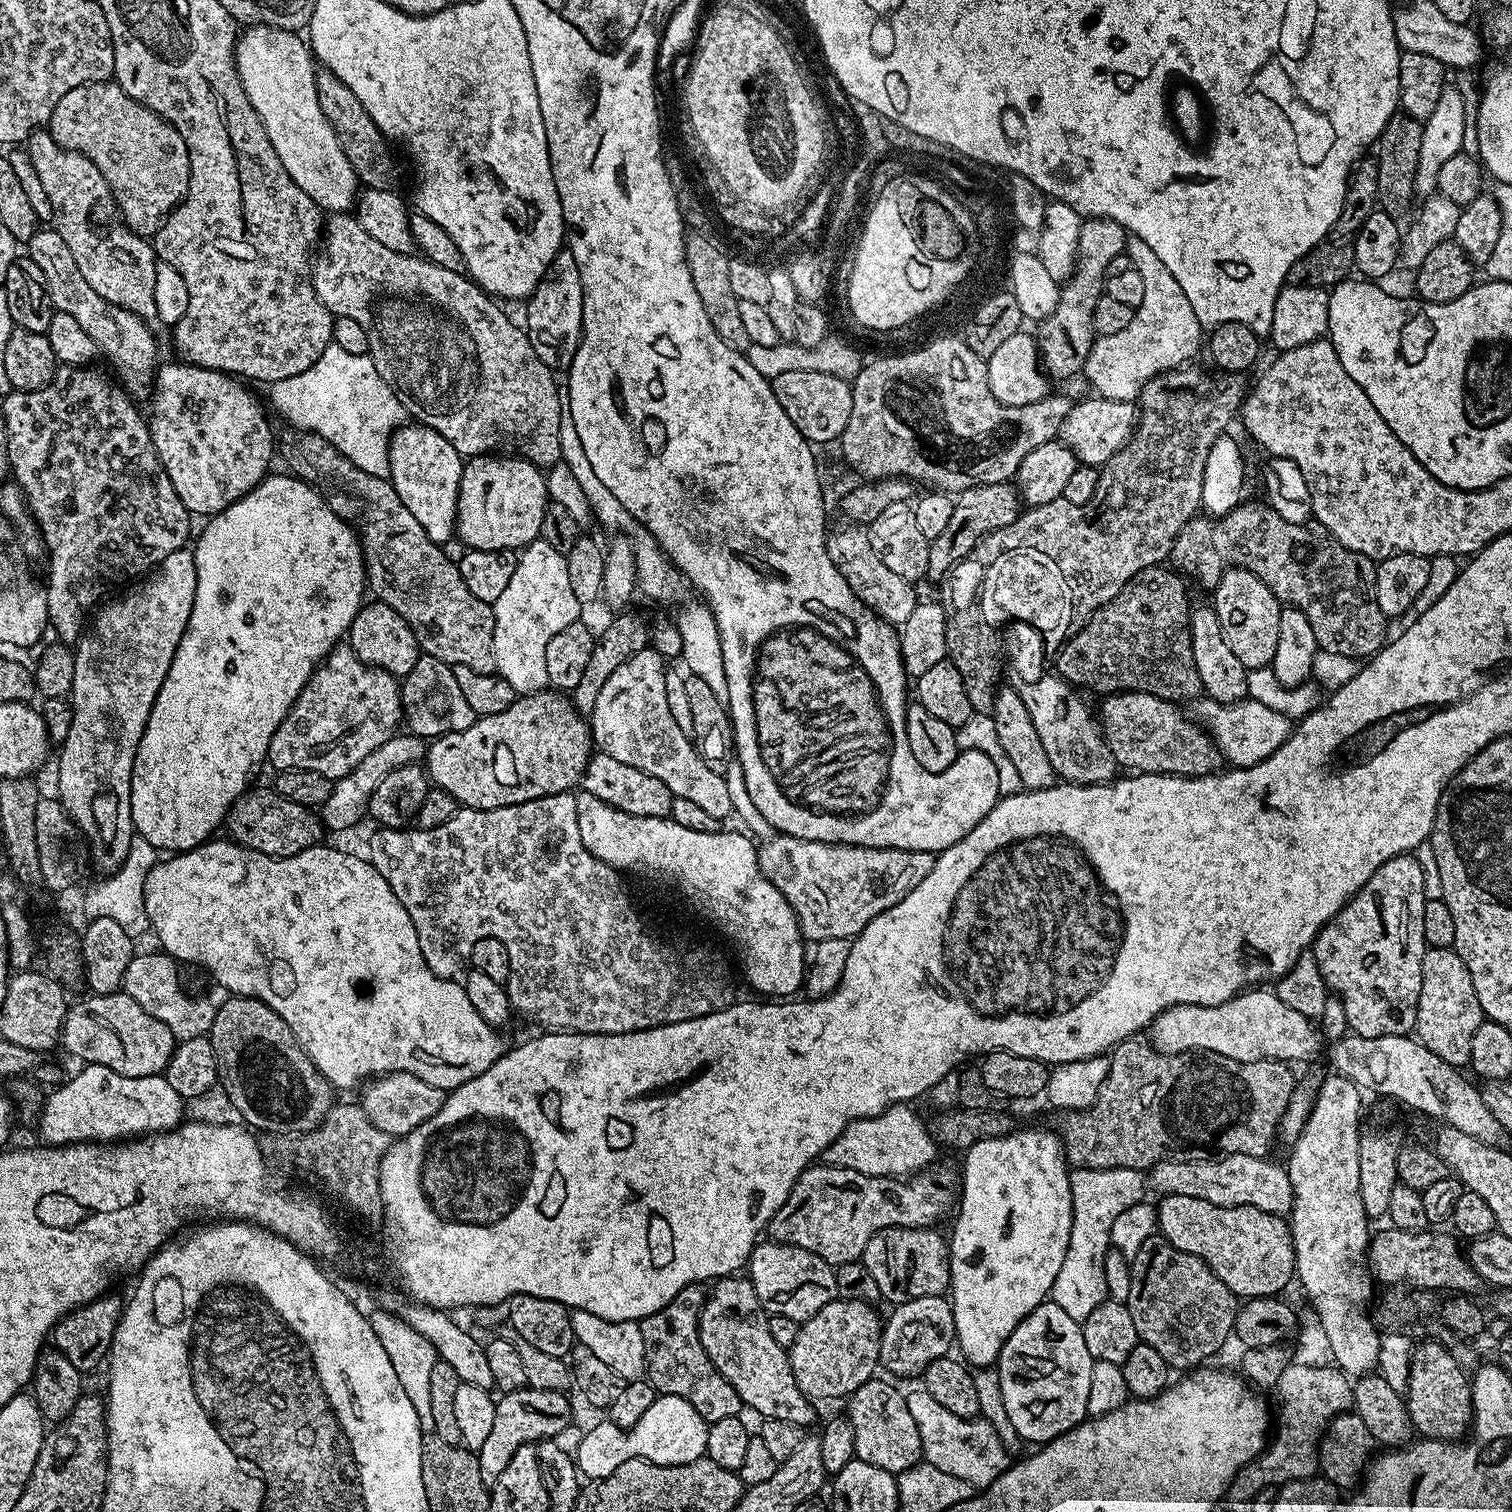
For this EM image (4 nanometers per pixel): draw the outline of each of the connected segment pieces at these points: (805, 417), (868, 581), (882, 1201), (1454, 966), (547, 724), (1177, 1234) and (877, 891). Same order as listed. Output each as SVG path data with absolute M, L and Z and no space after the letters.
M806 370L787 371L784 374L778 374L770 380L774 390L774 398L778 398L778 406L786 410L786 418L798 426L798 430L813 445L828 444L839 441L840 435L846 430L846 422L850 422L850 406L854 406L852 397L852 386L849 381L841 377L834 377L833 374L807 372Z
M844 526L841 532L831 533L828 536L828 553L830 562L848 580L848 585L856 592L859 600L868 608L872 608L881 618L893 626L902 626L910 614L914 614L918 597L913 585L906 578L898 578L878 554L874 554L874 546L870 546L868 529L864 526Z
M823 1162L810 1166L804 1171L799 1178L796 1179L796 1185L790 1190L790 1194L786 1198L786 1202L774 1214L774 1218L768 1223L766 1232L771 1239L777 1244L793 1244L802 1250L810 1250L810 1254L818 1254L818 1258L822 1258L827 1264L854 1264L863 1257L866 1250L866 1242L870 1242L870 1238L874 1234L878 1234L887 1228L931 1228L939 1225L939 1220L947 1214L951 1213L958 1204L958 1193L962 1187L961 1181L958 1179L958 1172L952 1168L947 1168L943 1162L937 1163L935 1166L929 1166L915 1174L909 1175L907 1178L897 1178L894 1176L867 1176L866 1174L858 1174L858 1170L846 1170L845 1168L831 1168L829 1164Z
M1425 947L1422 958L1422 990L1416 1011L1415 1039L1426 1046L1442 1062L1463 1069L1470 1061L1470 1041L1474 1030L1483 1024L1486 1017L1474 994L1474 982L1466 962L1452 948Z
M545 690L521 695L502 714L490 714L475 720L466 730L437 736L426 748L426 775L435 787L446 790L465 808L505 808L522 802L572 792L584 779L588 761L594 755L594 741L589 721L567 695Z
M1186 1194L1163 1197L1156 1208L1159 1235L1178 1250L1194 1254L1230 1286L1238 1298L1279 1297L1296 1275L1296 1251L1289 1221L1254 1206L1224 1208Z
M783 834L765 839L758 851L760 868L774 882L782 898L790 902L800 931L812 942L826 938L852 940L882 910L890 910L890 906L902 902L934 870L936 861L930 852L823 844Z

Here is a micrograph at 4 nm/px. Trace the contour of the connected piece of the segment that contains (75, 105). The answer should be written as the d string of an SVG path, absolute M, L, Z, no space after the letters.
M103 80L83 84L70 90L70 94L62 94L62 98L58 98L58 106L54 106L54 114L50 114L46 130L54 138L54 142L58 142L58 146L90 158L90 162L94 162L94 166L102 170L116 199L116 207L120 209L120 219L124 221L125 228L132 232L145 238L155 236L161 222L184 200L190 186L190 154L186 150L182 134L178 134L178 130L170 122L154 114L154 110L130 98L130 94L126 94L120 84Z

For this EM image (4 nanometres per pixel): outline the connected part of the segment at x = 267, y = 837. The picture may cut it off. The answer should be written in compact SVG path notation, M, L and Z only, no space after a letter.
M249 787L235 800L228 812L227 835L237 844L265 852L273 858L296 858L307 848L317 847L323 841L320 839L326 836L324 822L313 809L282 798L275 787L256 787Z

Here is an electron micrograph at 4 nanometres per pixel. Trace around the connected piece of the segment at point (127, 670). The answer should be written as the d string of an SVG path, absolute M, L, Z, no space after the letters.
M187 547L174 550L174 554L165 558L155 571L145 575L132 586L133 588L125 596L110 601L108 605L105 603L95 613L96 621L94 616L75 645L74 686L70 697L73 724L58 748L60 750L58 799L88 841L91 863L93 865L96 863L104 874L115 872L116 867L130 852L130 842L134 835L130 810L134 758L138 742L142 742L150 710L158 698L158 690L170 670L170 662L174 662L178 642L182 642L182 634L190 622L190 610L194 606L196 589L196 557Z

